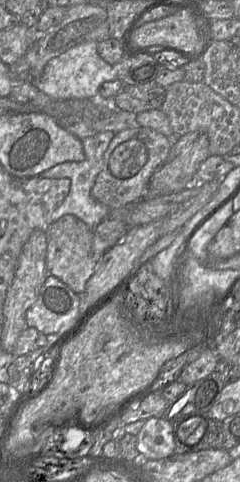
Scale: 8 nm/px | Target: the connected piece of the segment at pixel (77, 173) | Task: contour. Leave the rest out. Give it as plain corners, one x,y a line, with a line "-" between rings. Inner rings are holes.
111,131
97,132
91,137
82,139
85,159
81,162
64,162
58,164
46,171
41,177
50,179
68,178
71,182
70,191
64,201
56,208
52,215
52,221
55,222
64,215
74,215
82,220
91,229
100,224
109,214
109,208
96,201
91,195
91,189
95,183
96,177
102,169
103,156
106,152
115,133

